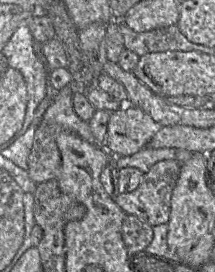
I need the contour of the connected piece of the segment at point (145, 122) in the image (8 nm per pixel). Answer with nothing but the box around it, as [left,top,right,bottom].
[103,105,161,157]

